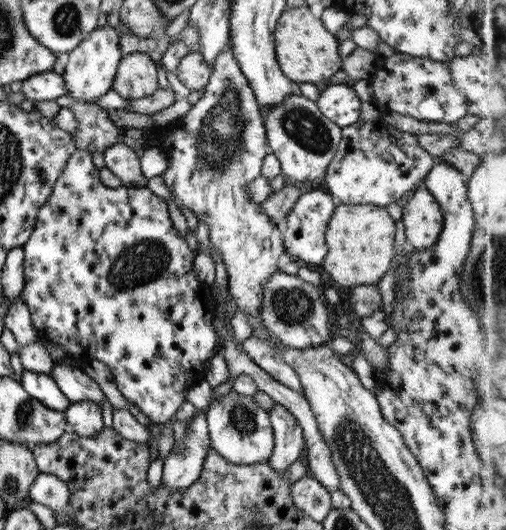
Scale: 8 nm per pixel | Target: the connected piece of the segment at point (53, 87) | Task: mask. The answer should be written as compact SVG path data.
M51 70L24 79L20 91L24 93L27 100L35 103L56 100L66 95L68 89L63 76Z

